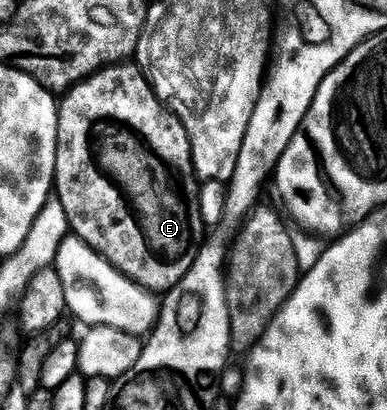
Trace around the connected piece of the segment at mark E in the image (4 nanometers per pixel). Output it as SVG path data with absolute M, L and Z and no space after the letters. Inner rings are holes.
M122 61L101 68L64 92L57 108L55 197L63 205L69 230L76 238L91 245L91 249L100 253L112 267L134 279L139 286L154 293L168 293L172 287L179 285L179 281L183 281L187 269L195 265L206 242L207 228L201 219L197 200L199 183L194 178L193 154L186 127L157 95L149 99L153 88L149 83L141 83L144 76L136 62ZM129 103L151 107L151 117L149 113L135 113L135 121L139 119L141 123L127 125L122 121L121 111L117 111L117 107L129 107ZM160 157L185 175L178 183L173 180L168 165Z

